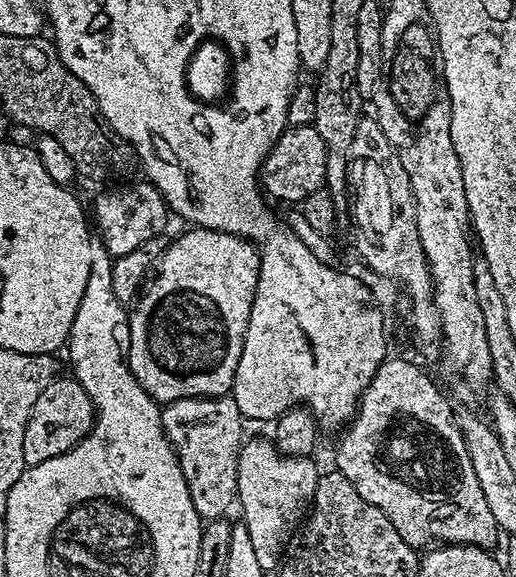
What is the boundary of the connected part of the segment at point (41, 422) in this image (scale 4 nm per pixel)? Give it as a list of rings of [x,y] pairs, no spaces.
[[[58,377],[39,393],[39,401],[35,401],[31,417],[27,421],[27,429],[23,437],[23,461],[26,467],[34,467],[51,457],[59,457],[64,451],[70,451],[77,442],[88,435],[93,428],[95,408],[91,397],[72,377]]]

